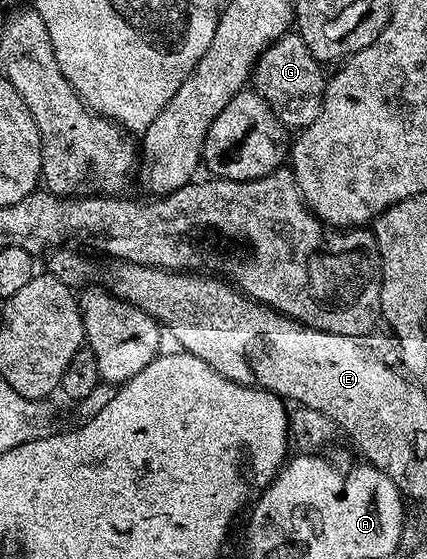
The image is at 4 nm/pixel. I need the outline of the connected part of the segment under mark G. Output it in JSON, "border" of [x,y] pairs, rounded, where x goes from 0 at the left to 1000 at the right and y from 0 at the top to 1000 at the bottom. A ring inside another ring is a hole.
{"border":[[[674,61],[653,72],[642,72],[625,91],[607,102],[593,131],[593,157],[607,166],[607,174],[630,188],[658,220],[670,222],[674,231],[707,233],[721,229],[733,218],[733,211],[742,211],[742,204],[756,199],[761,156],[756,122],[759,116],[724,89],[724,82],[714,82],[714,75],[698,61]]]}

